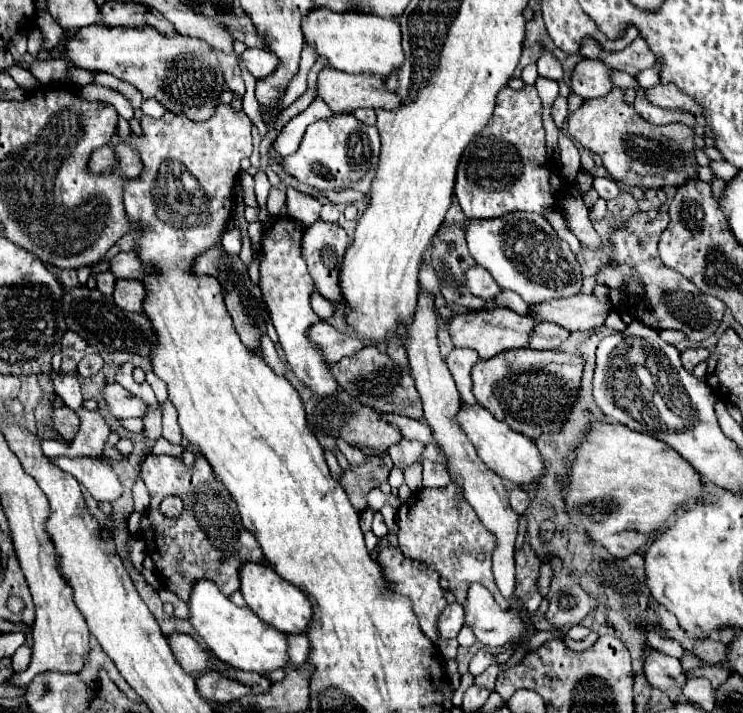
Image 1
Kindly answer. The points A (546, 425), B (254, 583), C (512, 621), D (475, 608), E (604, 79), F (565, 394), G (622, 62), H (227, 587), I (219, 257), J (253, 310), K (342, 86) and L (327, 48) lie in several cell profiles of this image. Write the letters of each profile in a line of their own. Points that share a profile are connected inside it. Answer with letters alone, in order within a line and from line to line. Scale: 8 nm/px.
A F
B
C D
E
G
H
I J
K
L

